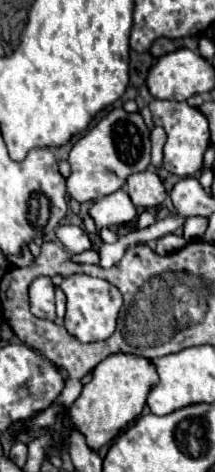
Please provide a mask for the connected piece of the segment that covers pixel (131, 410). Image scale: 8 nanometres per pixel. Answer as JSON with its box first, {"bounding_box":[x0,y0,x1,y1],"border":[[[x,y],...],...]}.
{"bounding_box":[61,355,159,451],"border":[[[111,355],[103,359],[93,369],[93,379],[83,385],[81,395],[77,401],[69,407],[65,419],[63,419],[63,431],[61,431],[61,447],[67,451],[69,447],[69,433],[77,427],[83,435],[87,445],[93,451],[99,451],[103,445],[107,445],[121,429],[125,429],[135,417],[141,415],[145,407],[147,393],[151,387],[159,381],[159,375],[155,367],[149,363],[149,359],[135,357],[135,355]]]}

